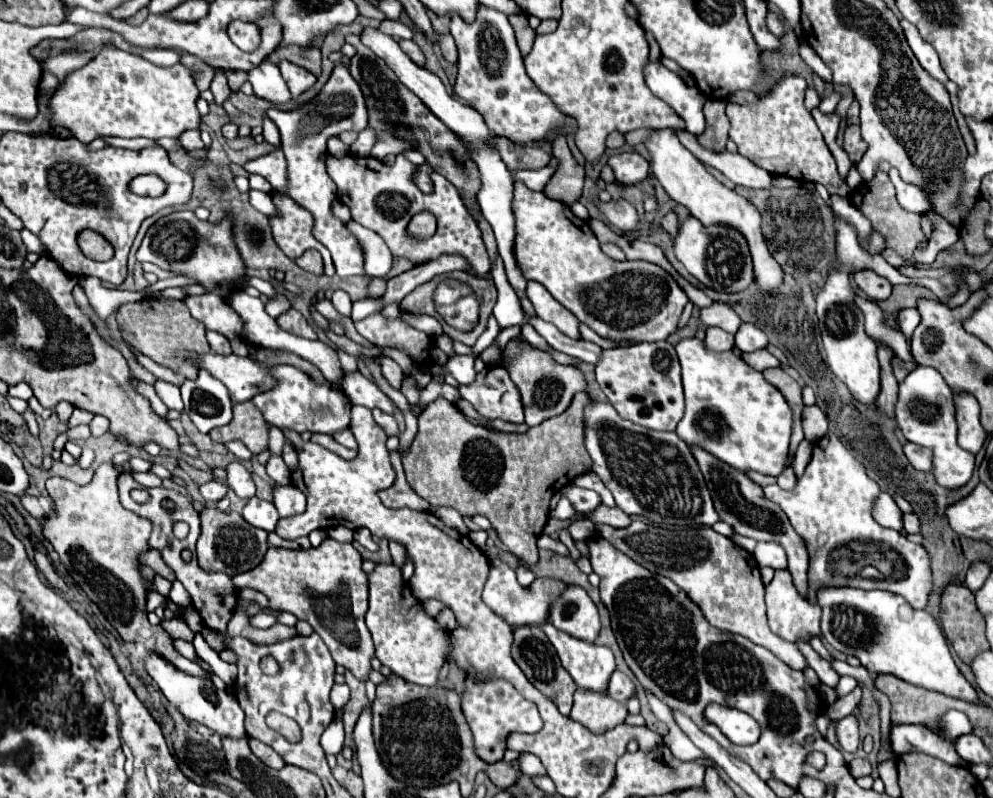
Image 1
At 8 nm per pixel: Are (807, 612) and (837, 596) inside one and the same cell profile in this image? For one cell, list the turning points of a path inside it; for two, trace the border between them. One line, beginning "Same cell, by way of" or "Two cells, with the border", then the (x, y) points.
Two cells, with the border (817, 604), (821, 607), (822, 610), (820, 623), (821, 636)

